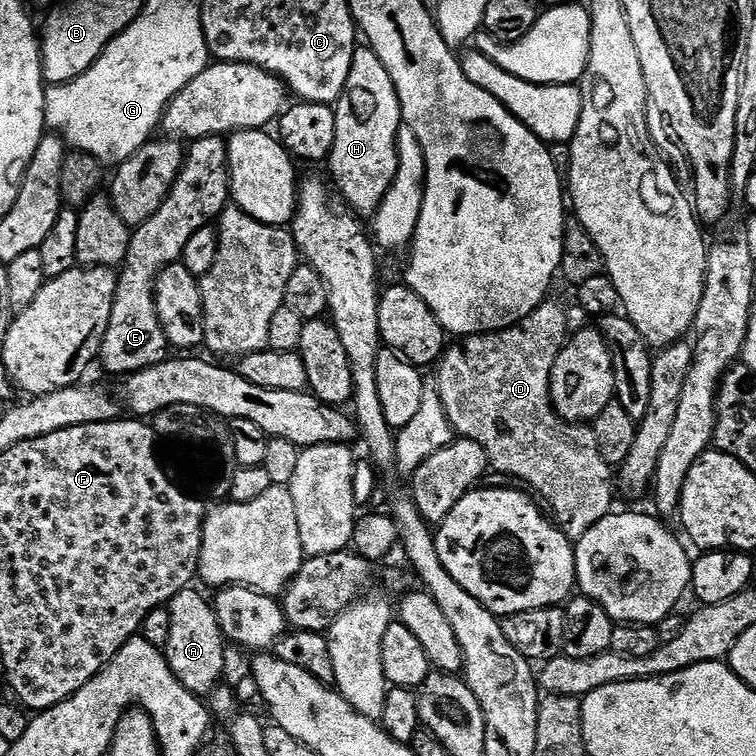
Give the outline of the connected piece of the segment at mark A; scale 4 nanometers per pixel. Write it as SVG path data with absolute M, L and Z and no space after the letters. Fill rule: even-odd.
M192 586L183 588L178 594L174 594L172 600L168 601L166 607L170 614L170 638L162 651L164 657L168 659L170 670L178 678L178 682L182 682L182 686L186 686L188 692L193 692L196 696L204 698L215 692L221 683L220 675L224 672L224 647L226 647L226 641L222 630L218 626L216 610L210 603L209 597L207 600L202 593L195 592L194 589L195 587Z

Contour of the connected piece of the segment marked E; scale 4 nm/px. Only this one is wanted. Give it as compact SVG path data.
M207 136L201 140L191 141L190 147L187 149L183 168L177 174L176 181L172 184L172 189L170 194L162 202L162 206L149 218L146 222L142 222L133 231L132 237L130 238L130 250L126 250L126 258L123 264L120 265L118 269L118 275L116 277L116 297L114 298L114 306L110 310L110 322L106 326L106 334L104 335L104 341L100 347L100 355L98 357L99 363L102 365L104 363L104 368L108 372L124 372L123 374L131 374L134 372L141 372L144 368L149 368L155 364L160 364L169 355L170 345L164 336L164 331L160 325L160 319L156 313L156 279L160 276L160 272L167 264L175 264L184 255L184 250L186 248L186 242L190 242L190 237L194 234L198 234L198 230L209 227L219 217L220 213L224 211L225 208L229 207L230 204L230 173L228 171L228 145L226 143L224 136Z

